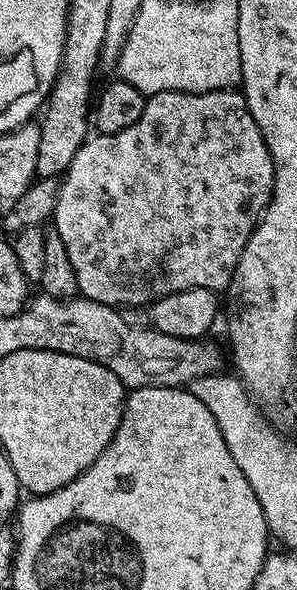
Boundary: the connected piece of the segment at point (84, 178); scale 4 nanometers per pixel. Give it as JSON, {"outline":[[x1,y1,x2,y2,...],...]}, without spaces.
{"outline":[[229,88,214,89,208,93,179,93,174,89,168,93,150,94,145,103,145,111,141,111,141,119,137,119,133,127,125,127,125,131,116,133,88,136,77,151,73,163,62,174,53,227,61,235,61,243,65,243,65,251,69,251,69,263,73,263,82,296,112,307,147,305,150,301,162,302,169,295,186,289,226,290,241,259,241,251,270,203,273,190,275,164,242,92]]}

